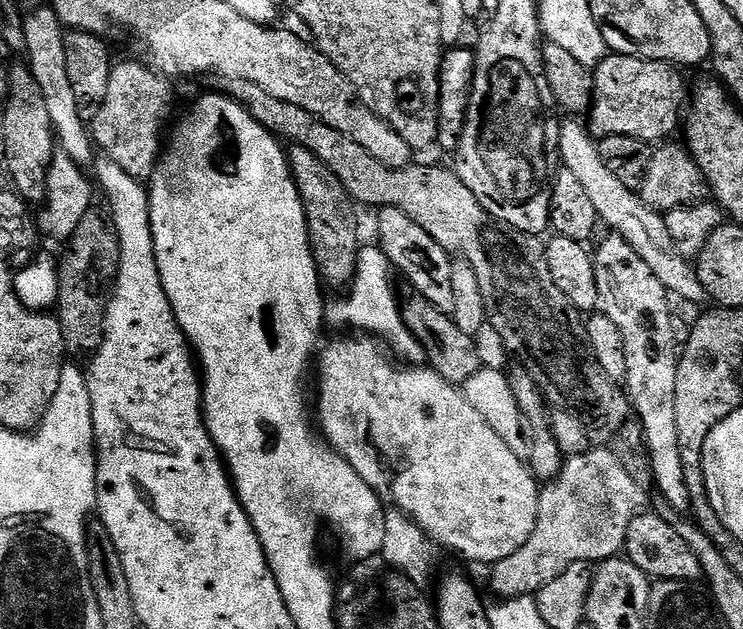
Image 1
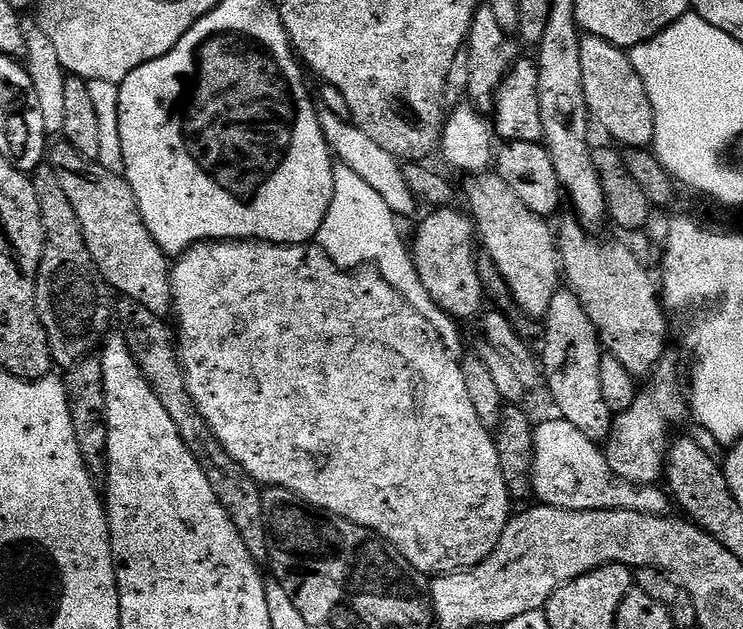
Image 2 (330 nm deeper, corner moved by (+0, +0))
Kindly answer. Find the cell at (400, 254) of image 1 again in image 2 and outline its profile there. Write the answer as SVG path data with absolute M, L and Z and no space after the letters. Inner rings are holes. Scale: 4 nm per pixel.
M440 206L429 211L432 213L421 222L416 241L411 241L410 251L418 278L422 278L422 286L426 286L430 298L434 298L437 306L453 320L465 322L471 316L476 318L481 315L486 293L476 269L478 233L473 221L465 213L464 217L454 209L452 206Z

